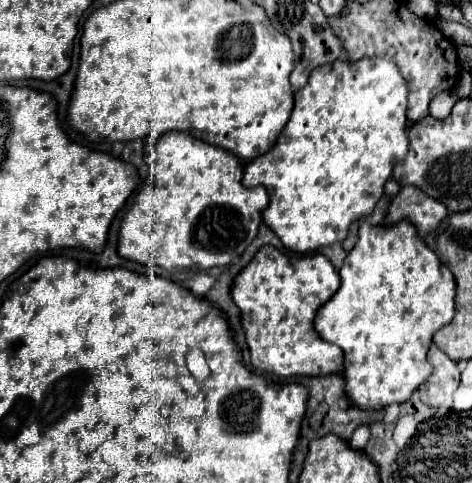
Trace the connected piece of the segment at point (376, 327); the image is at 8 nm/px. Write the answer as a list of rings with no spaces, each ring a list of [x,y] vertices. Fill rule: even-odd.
[[[362,223],[358,243],[348,253],[340,269],[340,277],[340,289],[318,309],[314,327],[324,341],[334,343],[344,351],[344,391],[348,393],[348,399],[364,411],[408,401],[420,383],[424,383],[432,373],[432,365],[426,361],[432,335],[454,319],[454,275],[418,237],[412,223],[398,223],[388,229],[382,225],[368,227],[368,223]]]

